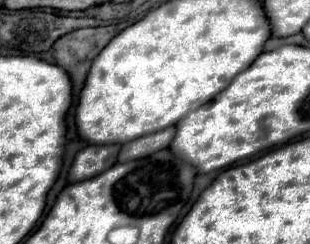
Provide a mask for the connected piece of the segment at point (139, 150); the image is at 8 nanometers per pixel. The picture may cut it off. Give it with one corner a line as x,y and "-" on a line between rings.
167,127
167,129
161,129
159,133
149,133
149,135
135,139
135,141
129,141
121,147
117,163
131,161
135,157
147,157
147,155
151,155
163,147
169,147
173,137
175,137
175,127

